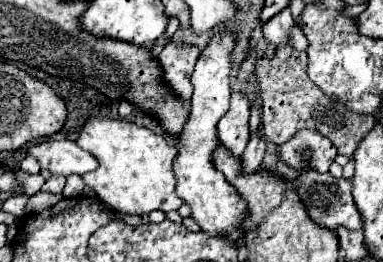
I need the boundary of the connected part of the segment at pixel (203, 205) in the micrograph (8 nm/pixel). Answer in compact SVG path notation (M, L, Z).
M223 34L209 42L205 52L199 56L195 72L191 76L193 98L191 112L183 132L179 134L179 152L173 160L173 174L177 180L177 196L191 206L191 218L201 226L203 232L211 236L229 236L231 242L237 240L237 234L243 234L241 220L245 218L245 202L239 198L237 190L225 180L225 176L213 164L213 152L219 148L217 122L229 110L229 54L233 48L233 36Z

